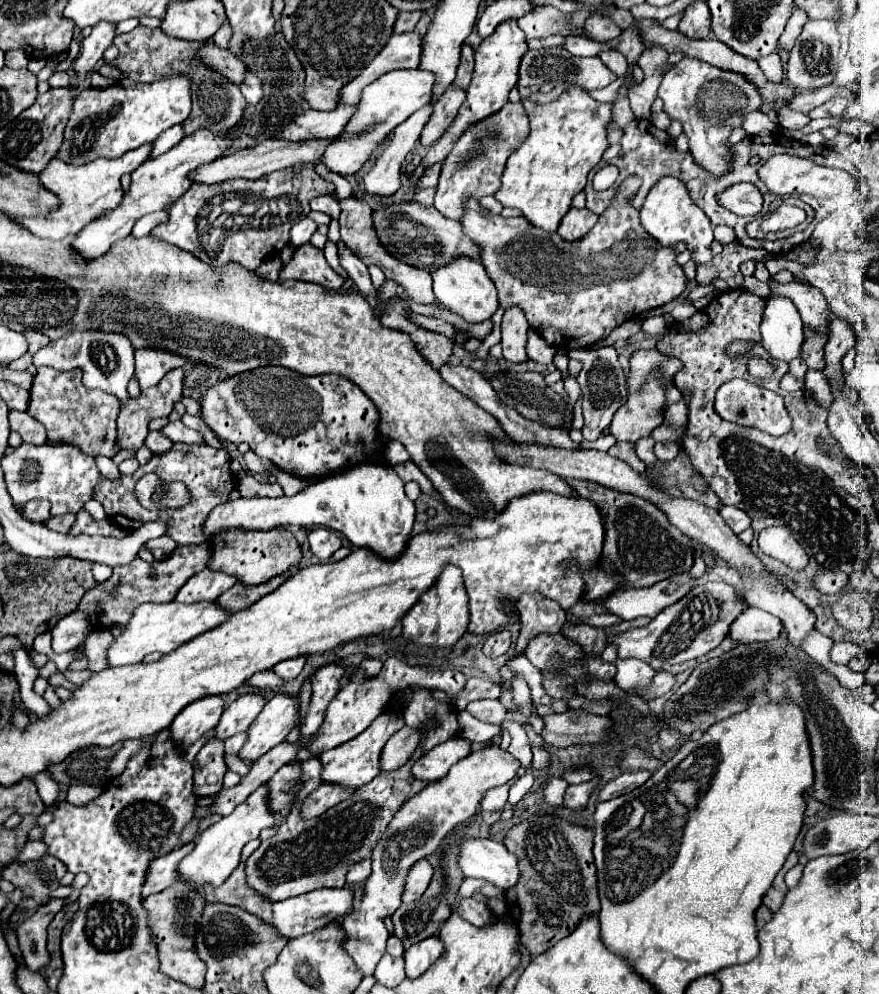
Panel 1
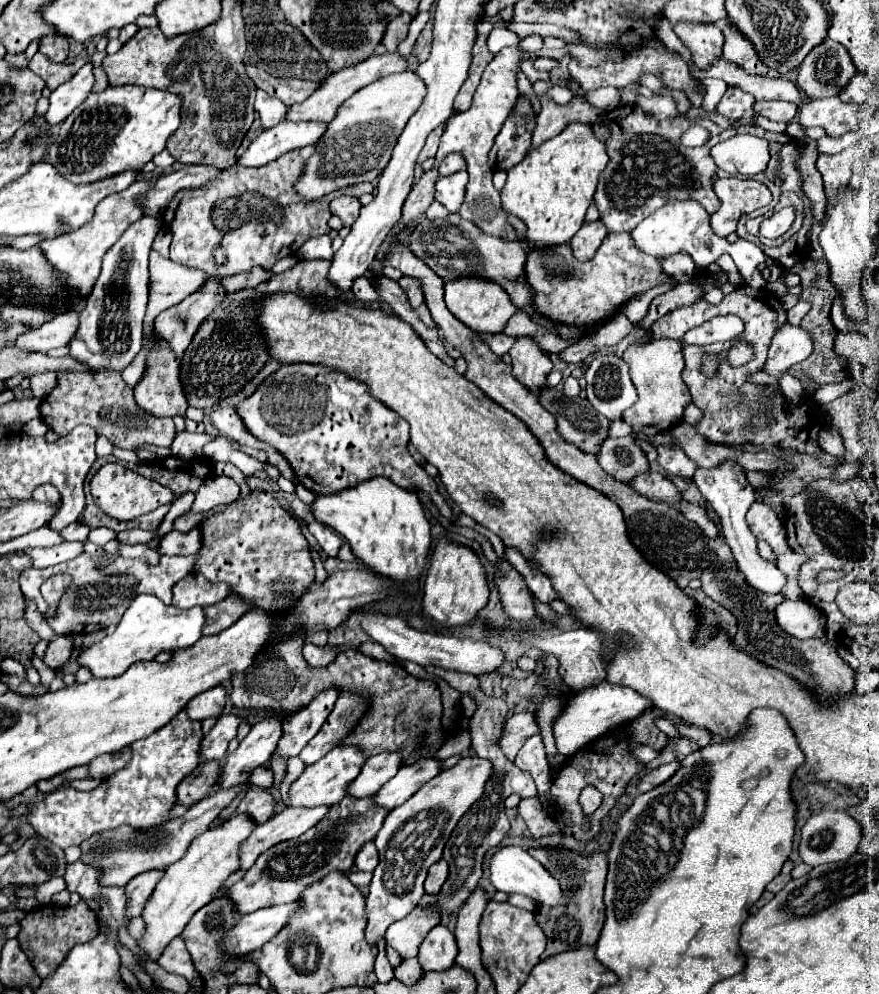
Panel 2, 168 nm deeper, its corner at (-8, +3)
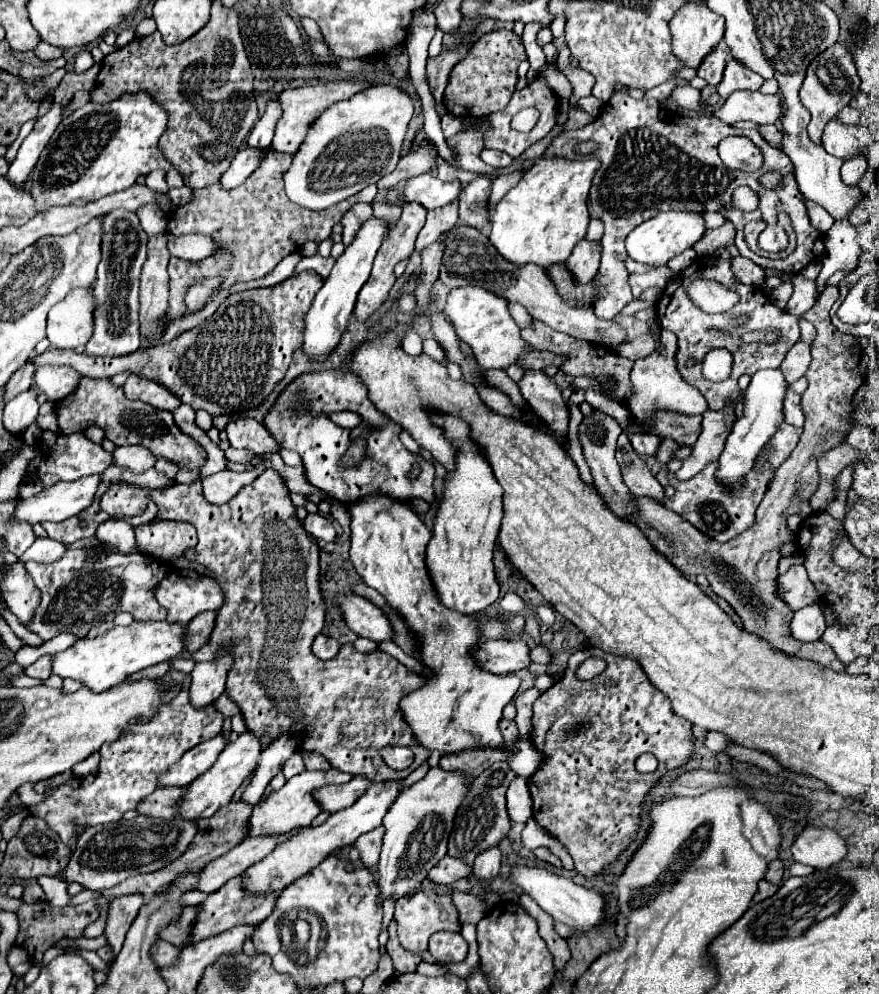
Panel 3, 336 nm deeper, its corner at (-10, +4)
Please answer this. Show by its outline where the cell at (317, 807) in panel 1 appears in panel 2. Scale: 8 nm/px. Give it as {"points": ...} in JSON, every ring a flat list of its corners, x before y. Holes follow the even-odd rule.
{"points":[[327,805,315,807,315,809,299,809,299,807,287,807,281,813,275,813,267,823,259,825,249,839,241,845,239,857,241,857,241,869,249,869,255,859,267,851,271,845,277,845,287,839,295,839,303,835,307,829,317,825,323,815,329,811]]}

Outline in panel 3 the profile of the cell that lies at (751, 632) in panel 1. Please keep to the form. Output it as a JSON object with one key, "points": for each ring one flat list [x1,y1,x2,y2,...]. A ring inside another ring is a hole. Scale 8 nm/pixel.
{"points":[[811,604,807,608,801,608,793,614,791,620,791,636,799,642,813,642,819,640,825,632,825,616,819,604]]}

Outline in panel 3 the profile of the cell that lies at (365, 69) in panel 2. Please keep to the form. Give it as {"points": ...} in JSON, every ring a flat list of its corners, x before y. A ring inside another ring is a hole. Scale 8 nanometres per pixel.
{"points":[[329,82,329,84,307,84,301,88,289,88,283,90,279,94,279,104,281,104,281,118,275,126,275,136,273,136,273,144,271,148,275,152,283,152,283,154,293,154,297,152,297,148,301,146,301,142,305,140,305,134,311,126,311,122,331,104,339,102,339,100,347,100,353,94,357,94,359,90,367,88,365,82]]}

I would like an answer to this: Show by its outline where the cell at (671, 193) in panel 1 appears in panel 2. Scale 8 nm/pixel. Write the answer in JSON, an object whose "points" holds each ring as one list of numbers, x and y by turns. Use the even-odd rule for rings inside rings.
{"points":[[669,201,649,217,645,217,633,231,631,237,635,245,655,257,667,257,677,251,685,251,693,257,697,267,707,267,709,263,717,261,721,253,729,251,729,243,717,237,709,225,709,213,697,201]]}

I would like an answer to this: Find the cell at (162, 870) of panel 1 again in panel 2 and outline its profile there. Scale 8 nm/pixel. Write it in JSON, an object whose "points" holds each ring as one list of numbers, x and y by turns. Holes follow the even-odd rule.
{"points":[[163,869,139,873,137,877,133,877,127,883,125,889,127,889,127,897,129,897,129,909,127,909,129,917,139,917,143,913,143,905,147,903,147,897,151,897,151,893,155,891,159,877,163,877]]}

